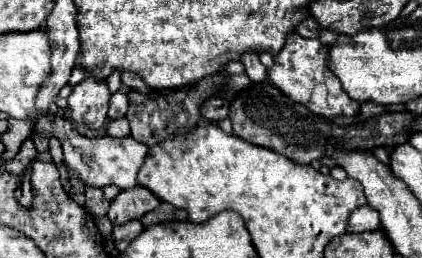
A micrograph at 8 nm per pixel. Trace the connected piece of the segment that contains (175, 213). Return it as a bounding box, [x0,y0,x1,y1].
[140,202,188,226]

